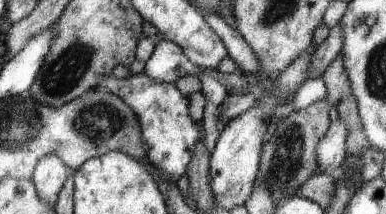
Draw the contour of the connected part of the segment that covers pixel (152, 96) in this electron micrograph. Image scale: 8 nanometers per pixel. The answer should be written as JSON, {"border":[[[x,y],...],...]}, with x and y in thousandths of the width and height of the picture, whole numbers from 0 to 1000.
{"border":[[[290,346],[272,355],[254,397],[262,421],[298,435],[324,467],[363,551],[373,659],[383,692],[381,743],[412,794],[422,794],[438,850],[456,855],[487,808],[497,748],[505,738],[510,673],[526,636],[526,570],[495,561],[490,542],[490,467],[459,416],[451,388],[391,374],[381,346],[334,346],[303,369]]]}

